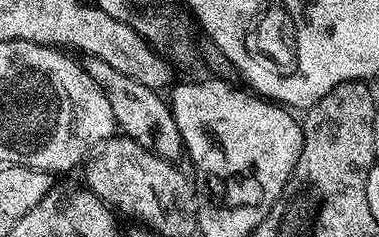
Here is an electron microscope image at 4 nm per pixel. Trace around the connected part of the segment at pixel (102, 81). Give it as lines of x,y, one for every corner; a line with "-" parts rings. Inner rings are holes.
89,58
87,69
91,80
95,80
103,96
107,96
107,104
111,104
111,112
117,121
117,130
124,137
135,140
168,162
176,163
177,157
185,154
185,145
179,136
179,124
175,124
168,101
158,91
147,88
147,84
139,84
139,80
131,80
131,76
123,76
123,72
111,68
111,64
103,64
103,60
98,58

